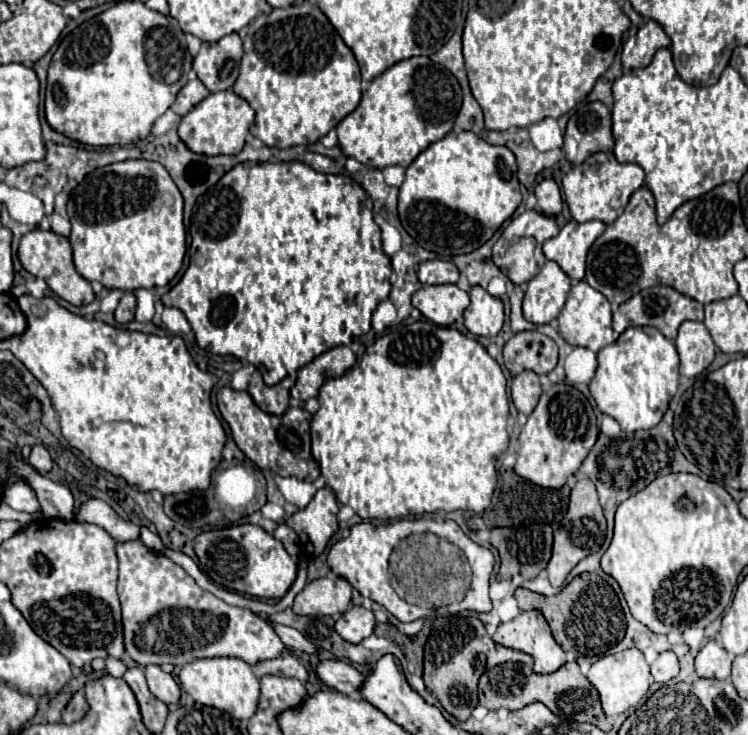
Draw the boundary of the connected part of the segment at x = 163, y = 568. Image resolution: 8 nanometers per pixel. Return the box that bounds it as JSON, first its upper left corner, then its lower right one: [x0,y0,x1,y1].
[116,541,284,667]

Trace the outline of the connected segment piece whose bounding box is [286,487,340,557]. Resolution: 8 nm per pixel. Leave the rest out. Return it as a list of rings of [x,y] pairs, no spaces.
[[[324,487],[316,491],[308,507],[296,511],[290,519],[286,519],[286,525],[298,533],[300,551],[304,551],[308,557],[318,557],[324,551],[330,537],[338,529],[338,509],[340,503],[336,495],[332,489]]]

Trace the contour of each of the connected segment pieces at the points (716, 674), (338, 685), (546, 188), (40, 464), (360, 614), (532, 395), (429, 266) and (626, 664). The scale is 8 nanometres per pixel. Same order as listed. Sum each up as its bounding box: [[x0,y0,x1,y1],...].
[[696,641,732,679],[316,659,362,693],[534,179,562,217],[30,445,52,473],[336,605,374,643],[512,371,542,415],[418,261,458,285],[586,647,652,717]]

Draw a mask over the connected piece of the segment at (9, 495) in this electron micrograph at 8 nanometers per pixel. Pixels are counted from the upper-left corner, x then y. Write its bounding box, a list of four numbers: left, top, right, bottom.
[4,483,40,513]

